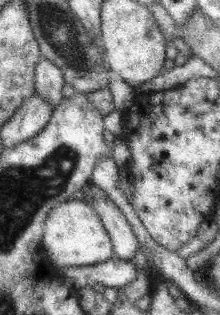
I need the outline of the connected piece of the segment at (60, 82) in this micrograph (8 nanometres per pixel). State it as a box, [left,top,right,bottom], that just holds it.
[34,58,65,107]

